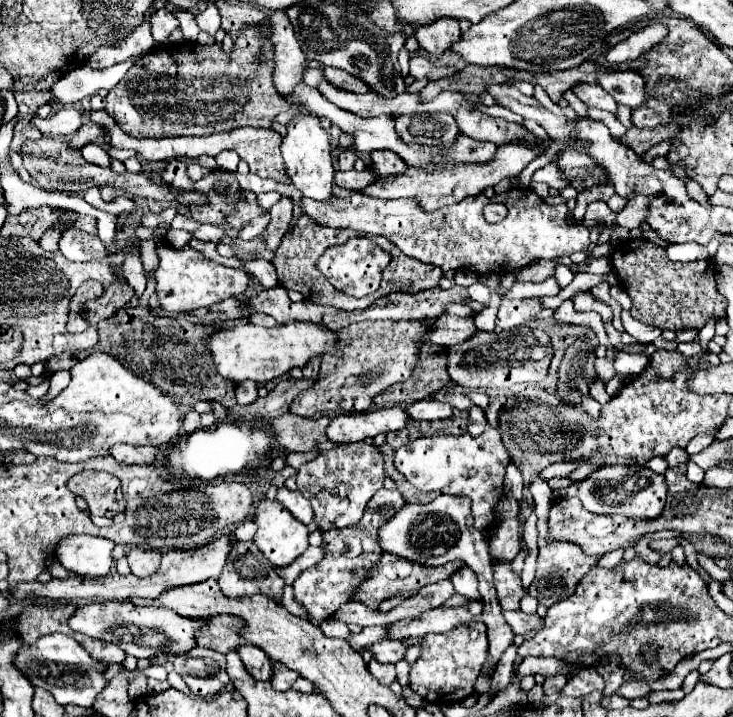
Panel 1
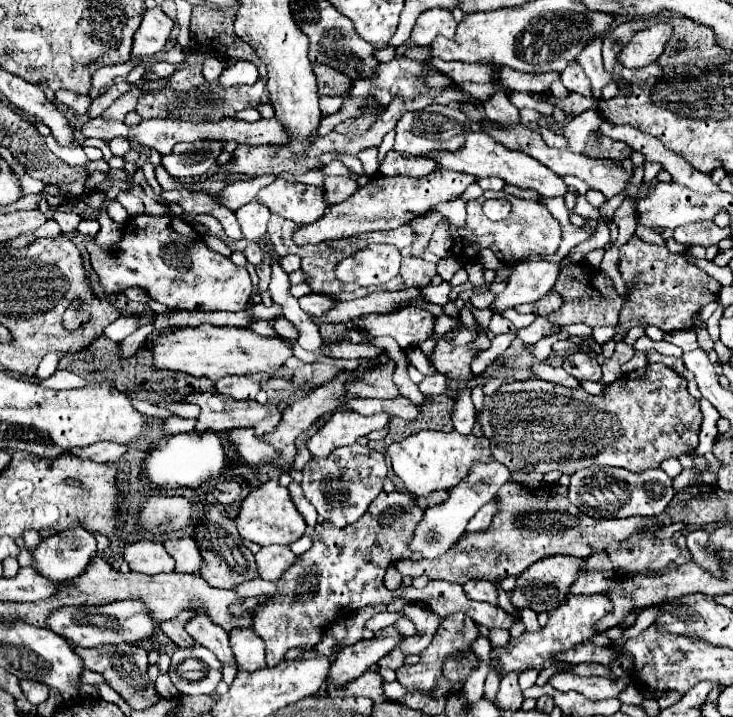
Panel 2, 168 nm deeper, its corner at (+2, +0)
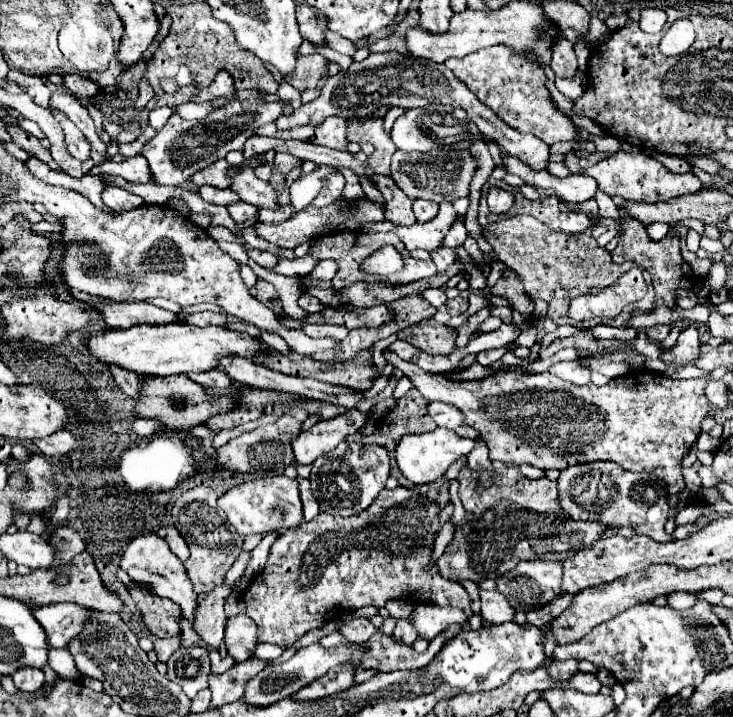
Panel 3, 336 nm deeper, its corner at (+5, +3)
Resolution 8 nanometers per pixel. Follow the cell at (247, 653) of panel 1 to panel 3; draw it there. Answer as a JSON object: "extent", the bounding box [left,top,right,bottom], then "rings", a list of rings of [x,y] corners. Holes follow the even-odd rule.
{"extent":[225,614,257,662],"rings":[[[247,614],[227,618],[225,644],[229,656],[233,656],[237,662],[245,662],[253,656],[257,646],[257,626]]]}

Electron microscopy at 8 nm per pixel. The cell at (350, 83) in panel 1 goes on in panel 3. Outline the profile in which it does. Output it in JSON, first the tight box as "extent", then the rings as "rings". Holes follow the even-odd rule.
{"extent":[285,54,327,90],"rings":[[[311,54],[311,56],[299,56],[297,58],[297,68],[293,70],[293,76],[289,76],[289,80],[285,80],[285,82],[289,82],[291,86],[295,86],[297,90],[309,90],[309,88],[315,88],[317,86],[317,82],[319,82],[319,78],[323,76],[327,72],[327,60],[321,56],[321,54]]]}

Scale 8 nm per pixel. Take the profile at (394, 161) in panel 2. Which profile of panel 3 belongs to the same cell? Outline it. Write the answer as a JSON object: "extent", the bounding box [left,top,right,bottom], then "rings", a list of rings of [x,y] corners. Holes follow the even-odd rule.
{"extent":[391,150,477,202],"rings":[[[397,150],[391,162],[393,182],[411,198],[433,202],[455,202],[469,196],[469,184],[477,170],[477,160],[471,150],[431,150],[427,154],[407,154]]]}

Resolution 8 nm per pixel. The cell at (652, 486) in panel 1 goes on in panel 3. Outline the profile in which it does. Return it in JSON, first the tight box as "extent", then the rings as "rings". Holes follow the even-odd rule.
{"extent":[557,462,671,542],"rings":[[[589,462],[561,470],[557,478],[559,504],[573,520],[591,520],[605,526],[631,526],[635,534],[649,536],[657,542],[667,542],[671,536],[665,532],[669,518],[667,486],[651,472],[629,472],[613,462]]]}

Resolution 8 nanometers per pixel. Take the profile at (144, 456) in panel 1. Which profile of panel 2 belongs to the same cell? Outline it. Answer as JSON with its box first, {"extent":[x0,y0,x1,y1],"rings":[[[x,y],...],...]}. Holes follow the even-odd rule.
{"extent":[72,441,126,463],"rings":[[[102,441],[102,443],[94,443],[88,447],[80,447],[80,449],[72,449],[74,455],[78,455],[80,459],[92,459],[92,461],[112,461],[118,463],[120,457],[126,455],[126,445],[118,445],[112,441]]]}

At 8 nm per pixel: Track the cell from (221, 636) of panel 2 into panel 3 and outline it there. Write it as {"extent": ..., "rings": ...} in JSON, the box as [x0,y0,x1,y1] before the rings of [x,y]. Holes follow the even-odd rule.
{"extent":[121,534,197,622],"rings":[[[143,534],[137,536],[123,552],[121,556],[121,568],[129,574],[129,578],[135,584],[149,584],[149,588],[153,588],[153,594],[161,596],[161,598],[169,598],[173,602],[177,602],[181,606],[183,616],[193,622],[195,620],[195,598],[197,594],[193,592],[193,584],[185,572],[183,562],[169,550],[169,546],[165,544],[165,540],[161,540],[157,534]]]}

